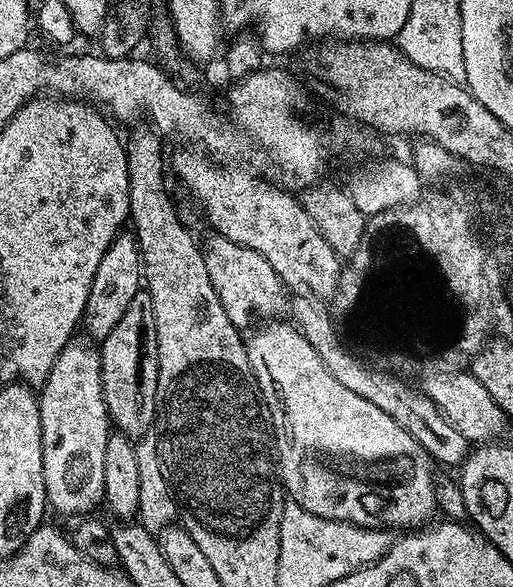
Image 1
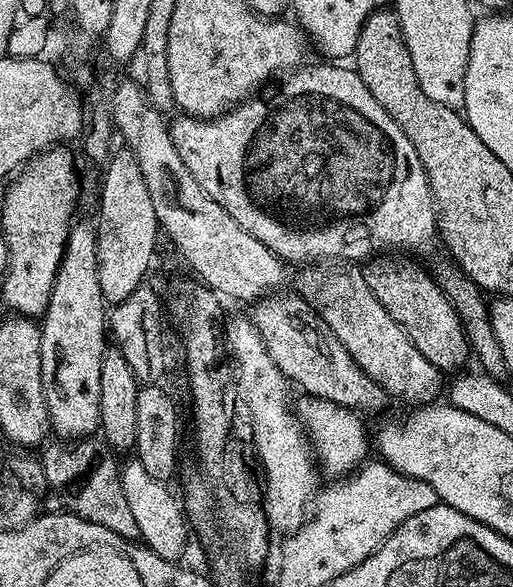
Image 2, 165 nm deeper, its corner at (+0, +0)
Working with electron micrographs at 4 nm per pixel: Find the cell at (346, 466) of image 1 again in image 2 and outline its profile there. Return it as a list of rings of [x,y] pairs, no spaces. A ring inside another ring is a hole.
[[[301,395],[294,404],[294,411],[308,433],[308,442],[312,445],[318,468],[325,477],[343,478],[359,469],[360,465],[369,459],[370,432],[364,429],[361,418],[350,408],[336,405],[334,402],[320,400],[316,396]]]

